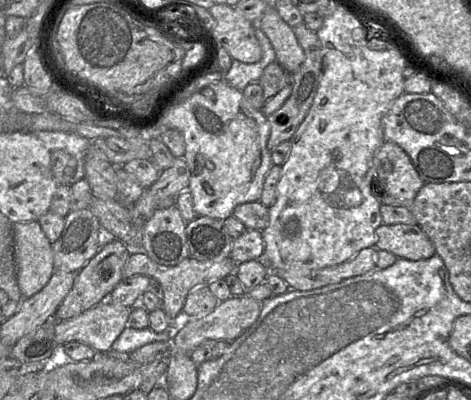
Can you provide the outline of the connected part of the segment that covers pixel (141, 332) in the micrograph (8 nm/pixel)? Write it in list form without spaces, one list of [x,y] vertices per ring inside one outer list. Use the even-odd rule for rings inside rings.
[[[127,326],[120,334],[120,336],[114,341],[112,345],[112,350],[110,350],[109,353],[104,353],[104,354],[109,354],[111,356],[115,356],[118,358],[126,358],[129,353],[135,351],[136,349],[149,343],[166,341],[172,338],[172,335],[173,335],[173,328],[171,328],[166,332],[156,333],[150,327],[144,329],[134,329]]]

